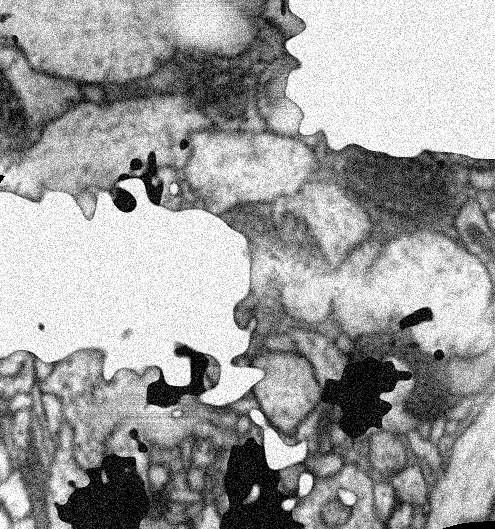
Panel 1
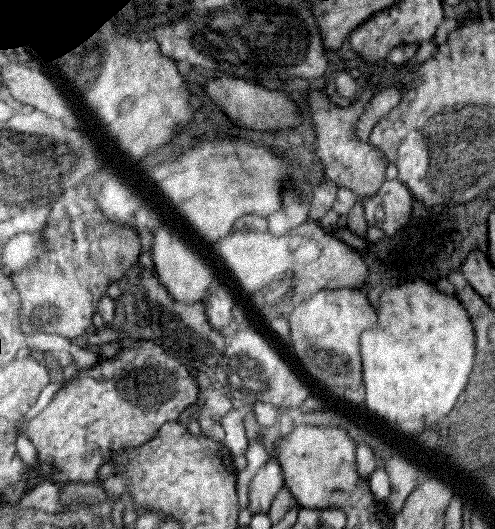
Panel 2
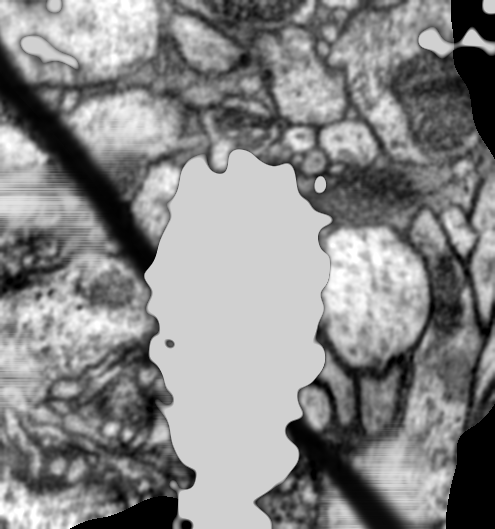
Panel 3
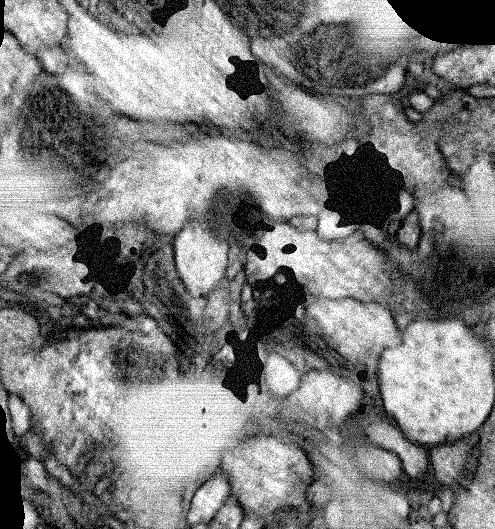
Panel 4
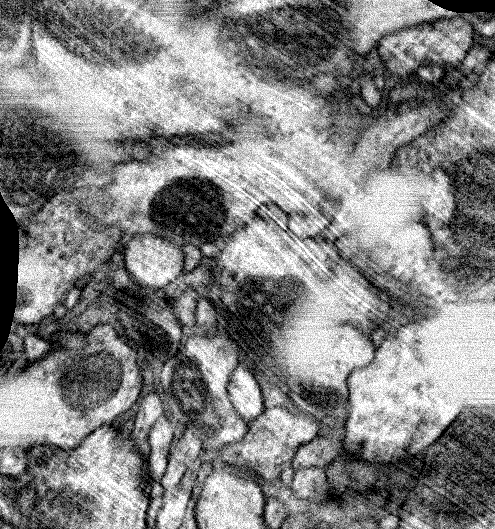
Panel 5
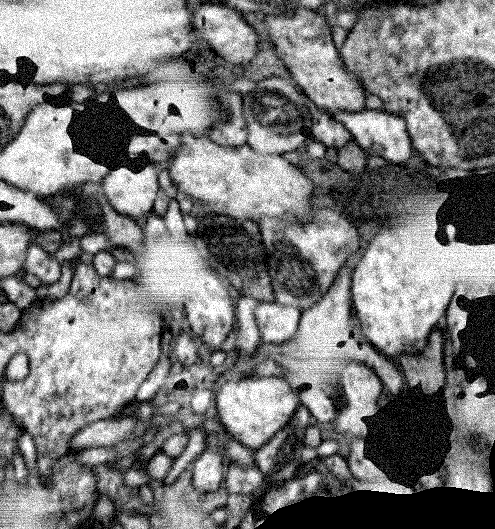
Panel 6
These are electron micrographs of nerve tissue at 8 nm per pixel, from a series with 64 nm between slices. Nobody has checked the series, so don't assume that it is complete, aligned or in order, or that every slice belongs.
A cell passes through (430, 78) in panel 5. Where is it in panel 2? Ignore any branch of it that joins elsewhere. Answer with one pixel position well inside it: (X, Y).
(398, 57)

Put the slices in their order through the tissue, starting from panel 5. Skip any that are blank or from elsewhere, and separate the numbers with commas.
5, 2, 4, 3, 6, 1

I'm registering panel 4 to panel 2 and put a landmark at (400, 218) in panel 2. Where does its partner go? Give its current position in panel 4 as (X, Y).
(458, 238)

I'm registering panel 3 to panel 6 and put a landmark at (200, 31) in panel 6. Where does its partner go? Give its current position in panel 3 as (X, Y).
(161, 33)

